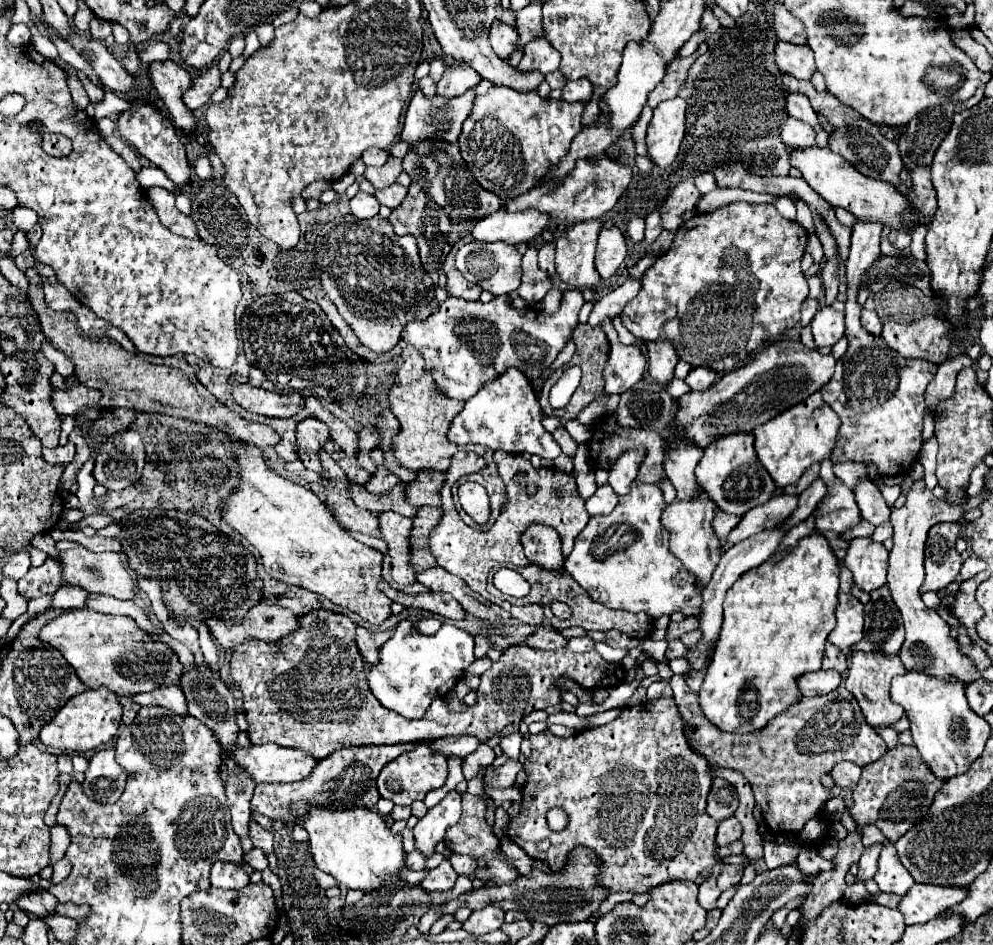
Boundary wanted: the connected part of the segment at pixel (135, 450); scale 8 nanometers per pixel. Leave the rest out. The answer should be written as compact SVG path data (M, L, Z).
M119 431L101 445L93 477L111 491L123 491L139 481L145 465L145 449L137 431Z

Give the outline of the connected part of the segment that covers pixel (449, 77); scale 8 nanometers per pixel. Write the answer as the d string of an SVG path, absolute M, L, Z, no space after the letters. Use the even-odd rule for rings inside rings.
M447 65L441 81L437 83L437 93L443 97L459 97L467 89L479 85L481 75L467 65Z

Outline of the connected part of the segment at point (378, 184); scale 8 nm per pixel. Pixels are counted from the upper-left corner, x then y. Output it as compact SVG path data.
M389 157L389 161L383 167L367 167L365 169L365 179L375 187L375 189L385 189L395 183L397 175L401 173L401 159Z

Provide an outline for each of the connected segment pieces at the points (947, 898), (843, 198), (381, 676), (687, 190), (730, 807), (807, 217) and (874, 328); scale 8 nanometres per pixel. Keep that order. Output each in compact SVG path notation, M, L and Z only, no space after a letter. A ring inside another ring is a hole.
M915 883L899 903L899 911L905 917L905 925L919 925L935 919L941 911L955 903L961 903L967 895L965 887L933 887Z
M829 145L785 147L785 149L791 157L791 165L801 171L803 179L811 185L811 189L817 191L829 205L843 207L849 213L853 213L857 219L877 219L883 223L883 227L893 229L893 231L905 231L905 229L911 231L911 227L901 227L903 211L909 209L907 197L895 187L889 187L889 183L881 183L877 179L865 179L865 175L861 175L847 159L833 153Z
M403 621L393 637L379 647L379 661L371 665L367 681L371 693L383 707L397 711L407 719L421 719L435 697L445 697L455 683L463 679L465 669L473 661L473 637L469 633L443 623L435 635L423 635L413 623Z
M690 177L681 181L661 209L663 211L663 229L677 231L677 227L683 223L683 219L681 219L683 213L695 211L699 199L701 199L701 193L694 184L694 178Z
M713 777L713 785L707 797L707 815L715 821L723 821L735 813L737 805L739 801L735 787L721 777Z
M791 197L791 201L795 203L795 207L797 207L797 211L799 211L799 223L801 223L809 233L813 233L813 231L815 231L815 227L813 227L813 219L811 219L811 211L809 211L809 207L805 205L805 201L801 201L801 199L793 199L793 197Z
M863 309L863 311L861 311L861 325L863 325L871 335L879 335L879 333L881 333L881 321L879 321L879 317L877 317L875 311Z

